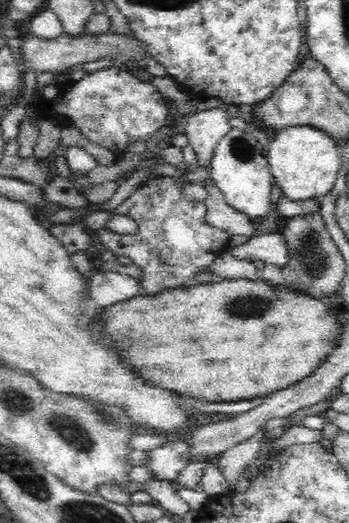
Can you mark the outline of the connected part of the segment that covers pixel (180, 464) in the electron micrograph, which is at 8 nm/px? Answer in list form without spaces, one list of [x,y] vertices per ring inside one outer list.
[[[189,437],[167,442],[163,447],[148,451],[149,458],[145,463],[146,469],[152,473],[155,480],[173,481],[181,470],[188,464]]]

